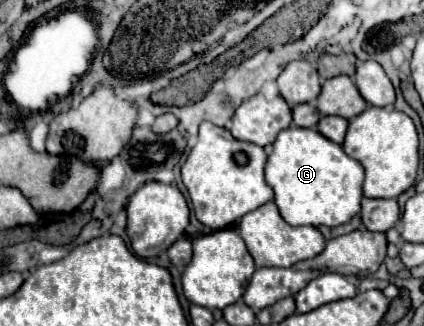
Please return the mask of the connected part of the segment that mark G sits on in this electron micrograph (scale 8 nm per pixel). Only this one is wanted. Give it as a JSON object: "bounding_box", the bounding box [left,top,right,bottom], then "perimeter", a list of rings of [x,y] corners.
{"bounding_box":[266,125,364,227],"perimeter":[[[292,125],[280,131],[266,163],[266,181],[276,193],[274,203],[280,215],[290,225],[336,227],[360,213],[364,167],[318,129]]]}

